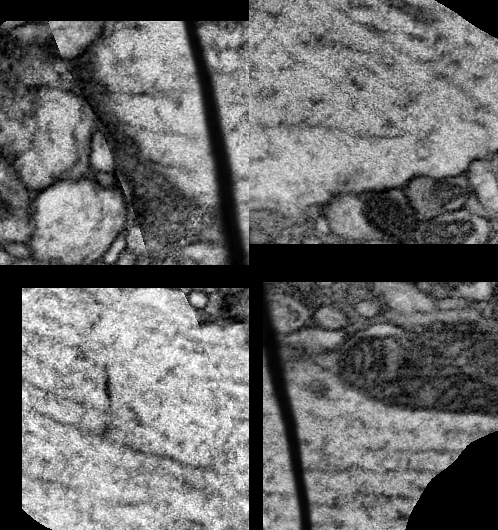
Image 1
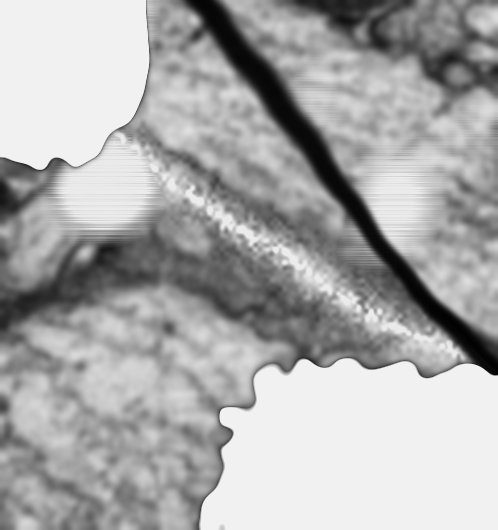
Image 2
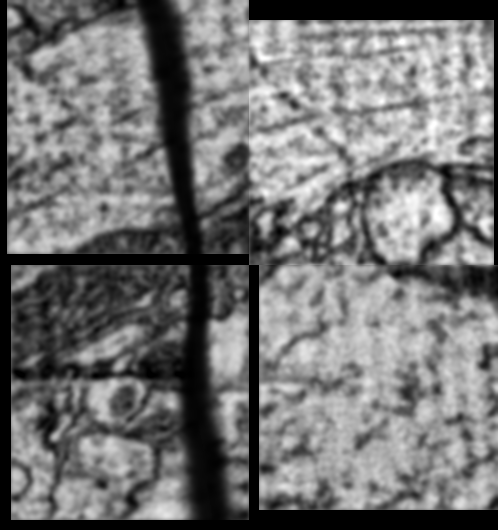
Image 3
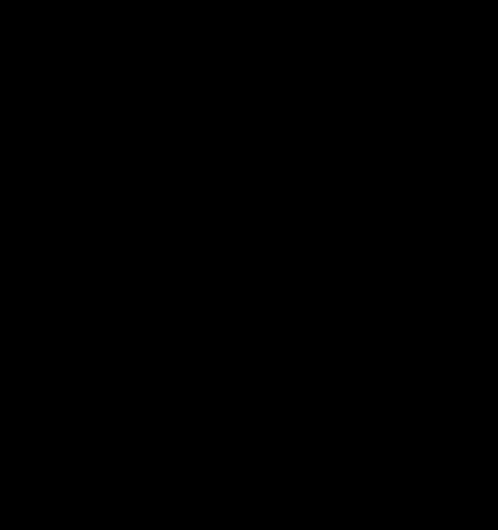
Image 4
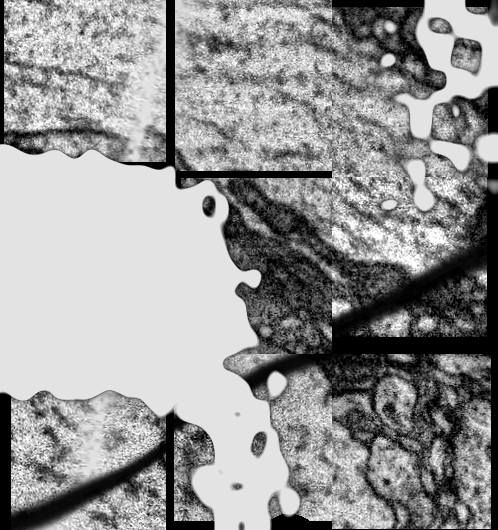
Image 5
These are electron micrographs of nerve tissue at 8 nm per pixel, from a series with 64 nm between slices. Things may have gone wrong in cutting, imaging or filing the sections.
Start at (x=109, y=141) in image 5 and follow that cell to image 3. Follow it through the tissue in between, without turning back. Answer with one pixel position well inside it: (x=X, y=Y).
(x=405, y=210)

